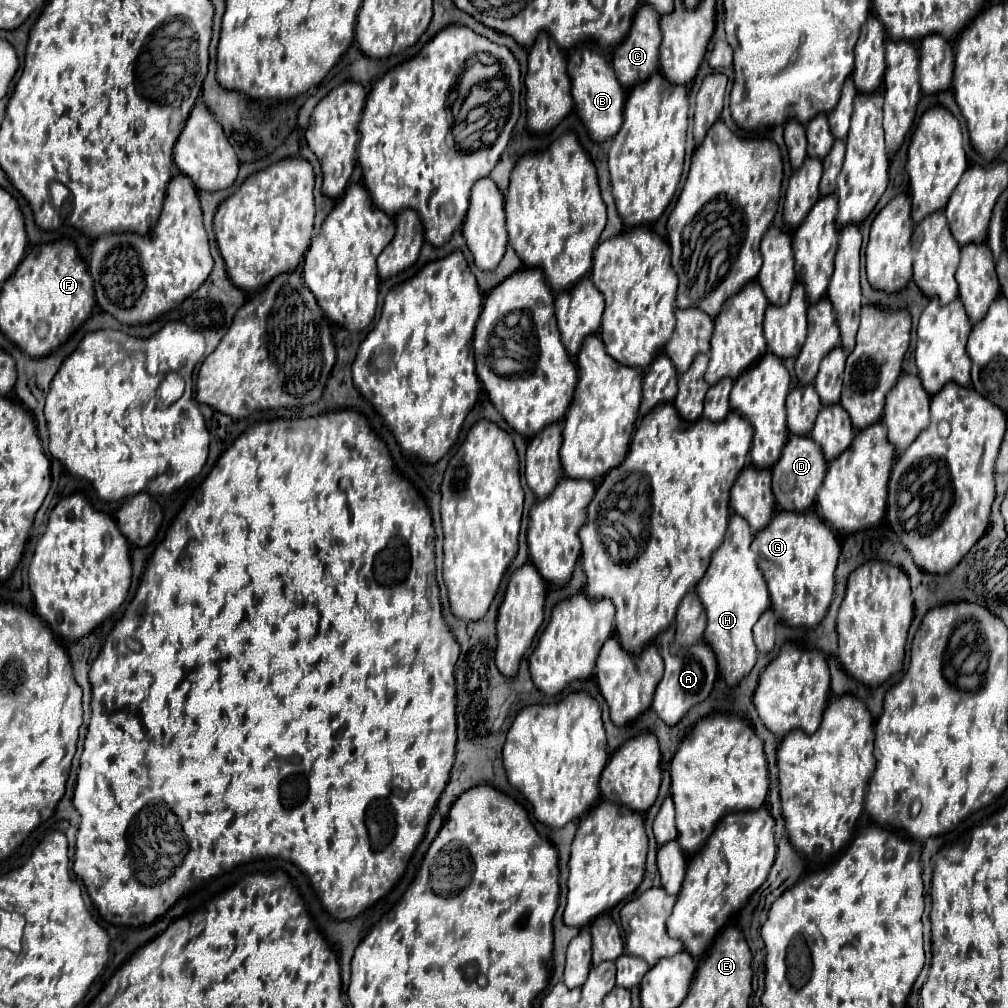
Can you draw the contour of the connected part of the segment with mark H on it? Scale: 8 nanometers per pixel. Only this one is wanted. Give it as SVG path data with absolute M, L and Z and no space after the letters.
M733 513L729 517L725 541L713 553L711 565L697 585L697 593L707 611L707 629L703 633L703 639L715 649L719 671L729 685L737 685L739 679L753 669L757 659L757 649L753 643L753 625L759 619L759 613L769 607L767 583L759 573L755 553L749 549L751 537L753 531L747 521Z

